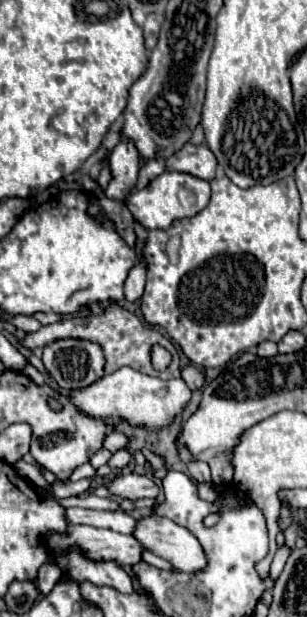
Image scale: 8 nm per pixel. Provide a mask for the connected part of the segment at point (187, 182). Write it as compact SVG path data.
M161 173L153 179L145 189L133 191L127 199L127 209L135 217L135 221L145 229L167 229L173 221L183 217L193 217L201 213L211 197L209 181L201 181L197 177L189 177L187 173Z

